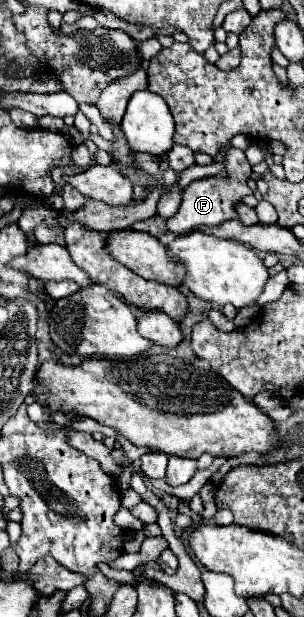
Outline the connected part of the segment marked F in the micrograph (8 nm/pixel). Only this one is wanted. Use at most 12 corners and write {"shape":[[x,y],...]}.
{"shape":[[229,148],[225,178],[185,188],[177,214],[167,220],[175,236],[197,226],[237,218],[235,204],[253,194],[251,164]]}

